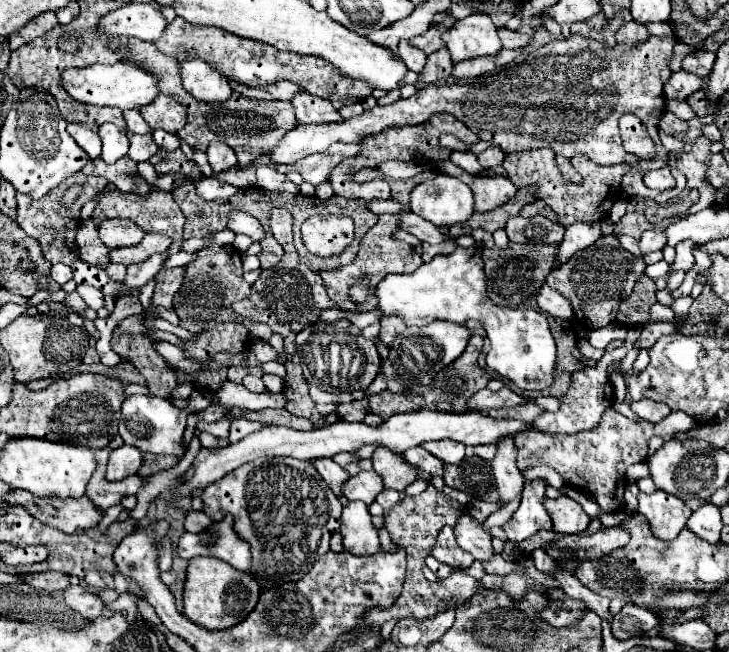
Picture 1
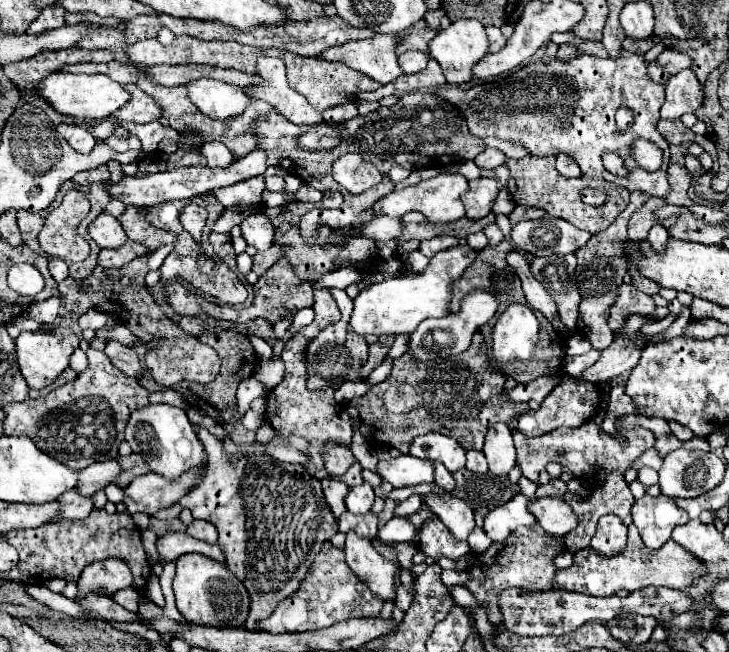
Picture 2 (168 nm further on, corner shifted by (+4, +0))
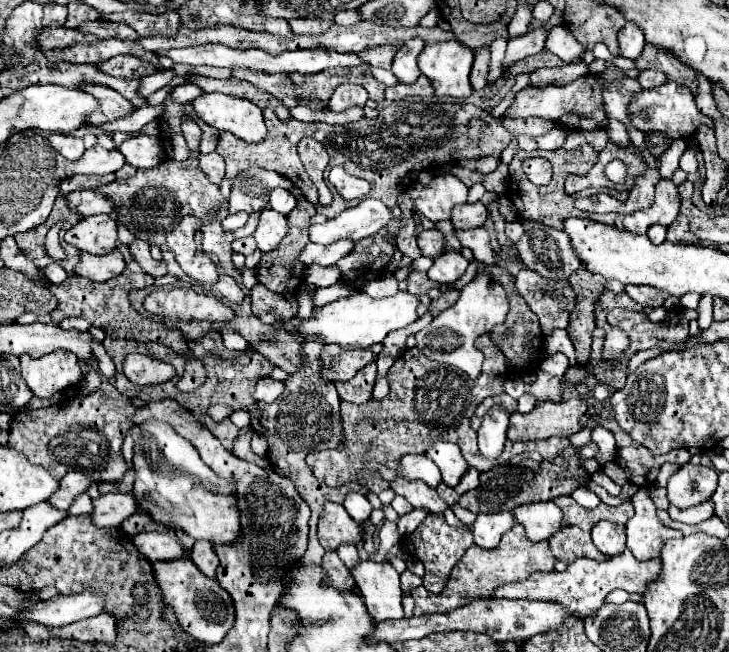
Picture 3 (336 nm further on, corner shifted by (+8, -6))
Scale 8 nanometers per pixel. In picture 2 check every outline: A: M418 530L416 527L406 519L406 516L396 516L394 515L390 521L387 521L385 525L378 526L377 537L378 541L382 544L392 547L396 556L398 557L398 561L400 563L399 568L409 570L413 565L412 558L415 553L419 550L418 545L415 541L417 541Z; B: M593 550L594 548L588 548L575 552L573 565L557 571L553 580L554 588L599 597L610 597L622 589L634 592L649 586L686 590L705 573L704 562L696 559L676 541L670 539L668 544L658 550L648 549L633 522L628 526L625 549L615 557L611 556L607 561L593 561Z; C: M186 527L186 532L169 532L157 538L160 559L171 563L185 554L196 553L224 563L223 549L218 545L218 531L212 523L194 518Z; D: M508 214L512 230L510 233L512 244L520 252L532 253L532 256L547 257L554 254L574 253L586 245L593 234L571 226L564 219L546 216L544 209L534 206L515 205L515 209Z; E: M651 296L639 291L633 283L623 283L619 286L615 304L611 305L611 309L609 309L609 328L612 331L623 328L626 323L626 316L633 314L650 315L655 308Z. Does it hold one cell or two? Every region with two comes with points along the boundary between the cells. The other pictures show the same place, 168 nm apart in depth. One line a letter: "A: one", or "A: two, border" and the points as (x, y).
A: two, border (378, 539), (380, 538), (390, 544), (407, 540), (414, 541)
B: one
C: two, border (185, 532), (196, 539), (204, 540), (208, 543), (217, 543)
D: two, border (545, 216), (526, 219), (512, 226)
E: one

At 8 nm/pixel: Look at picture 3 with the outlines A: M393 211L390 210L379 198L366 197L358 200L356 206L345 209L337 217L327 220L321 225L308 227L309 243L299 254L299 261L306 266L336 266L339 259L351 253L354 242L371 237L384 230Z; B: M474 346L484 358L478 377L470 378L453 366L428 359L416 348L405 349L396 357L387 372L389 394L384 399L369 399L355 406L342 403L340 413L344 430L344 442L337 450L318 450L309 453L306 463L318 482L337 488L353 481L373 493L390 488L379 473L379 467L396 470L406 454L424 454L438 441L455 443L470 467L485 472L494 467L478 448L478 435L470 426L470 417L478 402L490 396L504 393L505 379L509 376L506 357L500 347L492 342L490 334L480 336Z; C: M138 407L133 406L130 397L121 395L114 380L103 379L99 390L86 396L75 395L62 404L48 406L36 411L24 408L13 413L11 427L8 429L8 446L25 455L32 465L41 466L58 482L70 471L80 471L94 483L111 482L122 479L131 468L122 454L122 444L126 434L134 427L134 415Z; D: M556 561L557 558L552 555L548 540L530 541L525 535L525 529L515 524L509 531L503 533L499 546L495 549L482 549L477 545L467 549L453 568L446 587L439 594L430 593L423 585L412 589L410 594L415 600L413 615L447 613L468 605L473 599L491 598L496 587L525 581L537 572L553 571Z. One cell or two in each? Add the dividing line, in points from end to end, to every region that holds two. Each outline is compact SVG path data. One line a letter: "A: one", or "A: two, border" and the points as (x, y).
A: two, border (354, 241), (351, 238), (340, 238), (328, 244), (309, 242)
B: one
C: one
D: one

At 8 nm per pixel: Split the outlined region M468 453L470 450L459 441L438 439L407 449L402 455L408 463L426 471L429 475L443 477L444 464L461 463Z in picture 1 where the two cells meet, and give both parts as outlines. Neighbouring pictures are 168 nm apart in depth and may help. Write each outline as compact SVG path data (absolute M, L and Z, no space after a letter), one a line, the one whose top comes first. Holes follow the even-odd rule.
M453 439L427 441L420 446L423 450L441 460L441 462L444 462L444 464L461 463L466 455L470 453L466 445L459 443L459 441L453 441Z
M421 446L407 449L402 455L408 463L426 471L429 475L439 475L440 477L443 477L444 462L441 462L441 460L431 455L431 453L428 453L426 450L423 450Z

